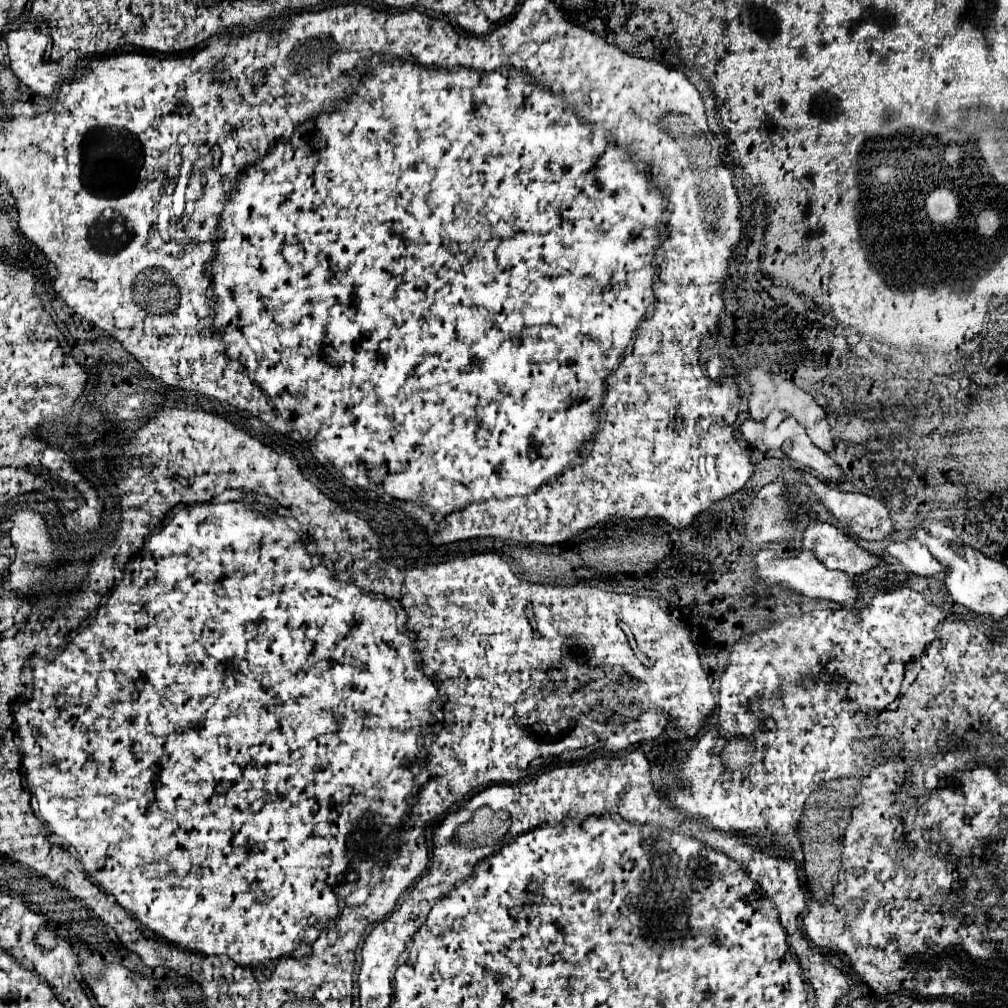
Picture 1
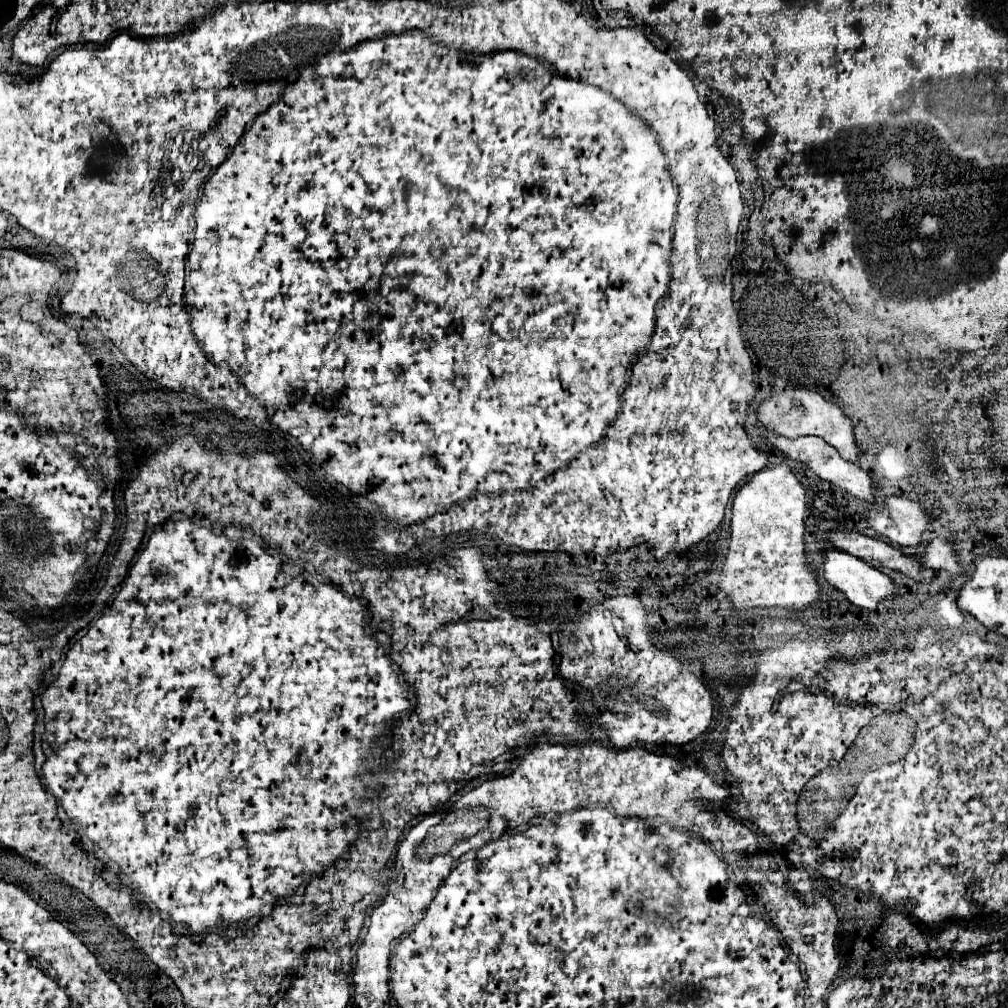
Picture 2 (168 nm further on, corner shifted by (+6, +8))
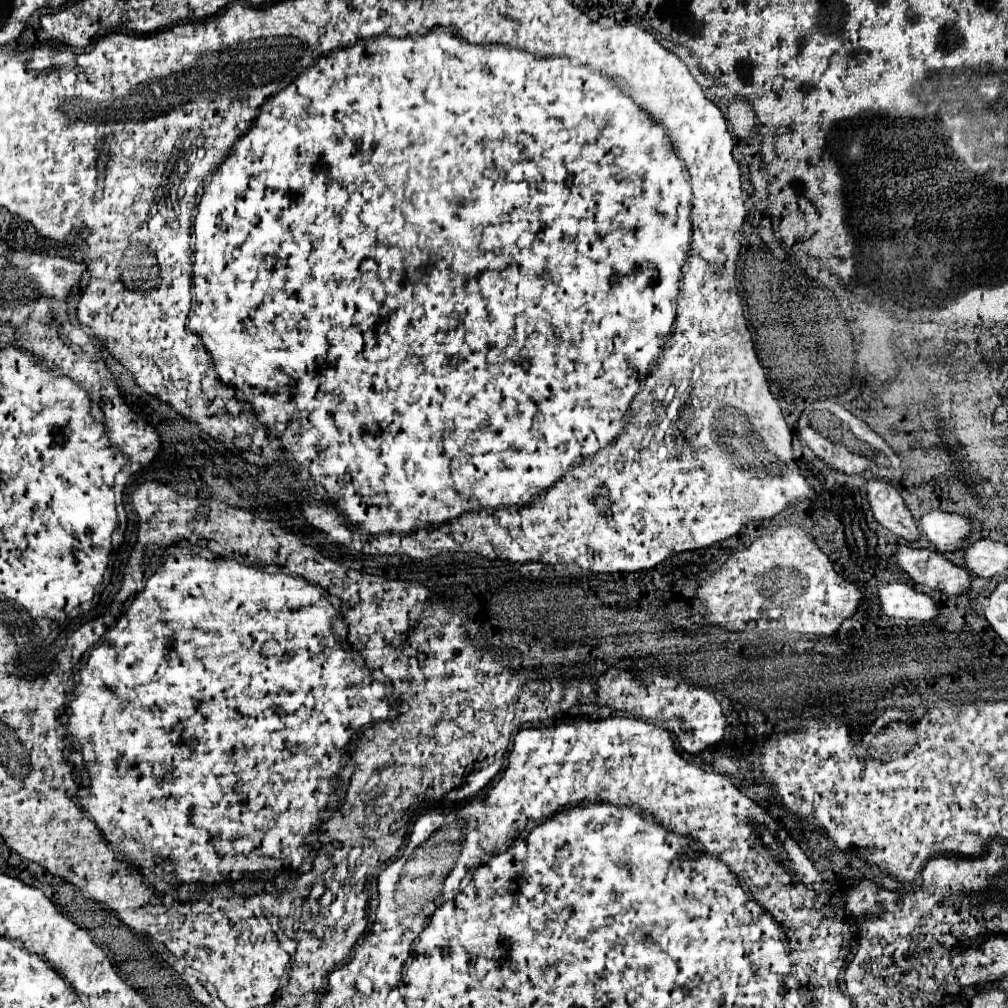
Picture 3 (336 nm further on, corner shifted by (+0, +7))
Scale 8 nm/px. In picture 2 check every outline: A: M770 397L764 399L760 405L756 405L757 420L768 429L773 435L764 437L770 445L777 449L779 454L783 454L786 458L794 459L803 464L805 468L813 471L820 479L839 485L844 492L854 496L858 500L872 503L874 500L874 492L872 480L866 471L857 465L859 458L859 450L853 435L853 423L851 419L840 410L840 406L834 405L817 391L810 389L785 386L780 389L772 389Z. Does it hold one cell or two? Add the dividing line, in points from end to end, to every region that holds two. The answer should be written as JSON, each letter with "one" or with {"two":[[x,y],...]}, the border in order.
{"A":{"two":[[773,434],[777,433],[788,437],[800,435],[820,436],[841,456],[855,462]]}}

